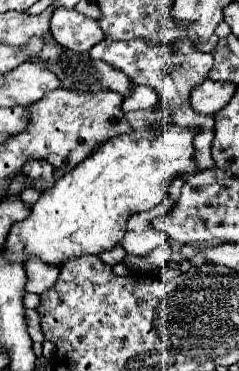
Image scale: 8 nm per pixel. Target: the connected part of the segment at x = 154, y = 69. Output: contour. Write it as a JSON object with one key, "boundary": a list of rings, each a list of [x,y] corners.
{"boundary":[[[101,40],[97,46],[93,46],[89,50],[89,56],[93,60],[103,60],[105,64],[125,72],[125,76],[129,76],[129,80],[133,84],[145,84],[151,86],[159,92],[161,102],[165,106],[165,112],[173,118],[173,124],[179,126],[189,126],[189,128],[201,128],[201,132],[195,136],[195,158],[201,170],[211,168],[213,166],[213,158],[211,158],[211,142],[213,142],[213,116],[205,116],[205,114],[197,114],[191,104],[189,104],[189,92],[195,84],[199,84],[201,80],[207,78],[211,66],[213,66],[213,56],[199,52],[197,48],[189,46],[189,44],[181,44],[175,48],[159,44],[155,46],[153,42],[145,42],[145,40],[129,40],[129,42],[113,42],[113,40]]]}

